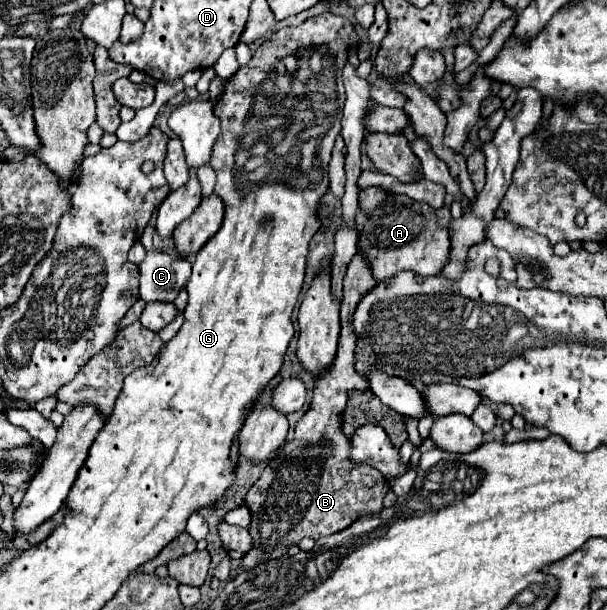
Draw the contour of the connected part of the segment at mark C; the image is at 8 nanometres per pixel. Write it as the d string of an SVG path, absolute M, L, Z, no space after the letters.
M157 215L151 217L147 229L141 235L141 243L147 249L145 261L139 265L141 299L175 299L191 275L191 263L187 259L179 259L153 249L151 239L155 233L155 219Z

